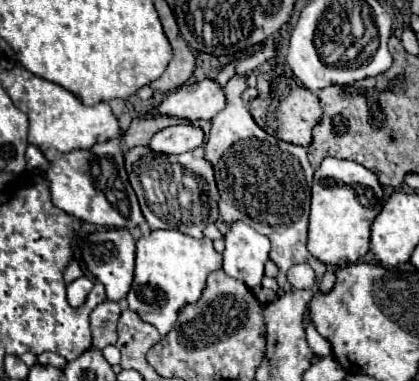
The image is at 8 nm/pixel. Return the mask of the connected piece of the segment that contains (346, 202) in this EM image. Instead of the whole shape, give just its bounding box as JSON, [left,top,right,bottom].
[309,159,383,267]

